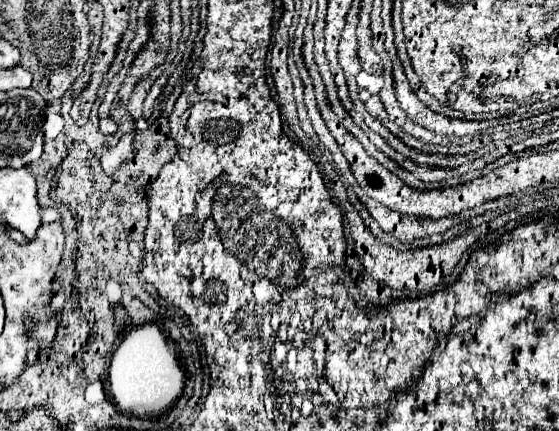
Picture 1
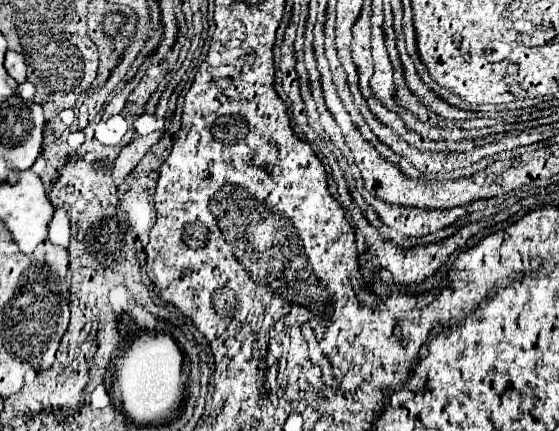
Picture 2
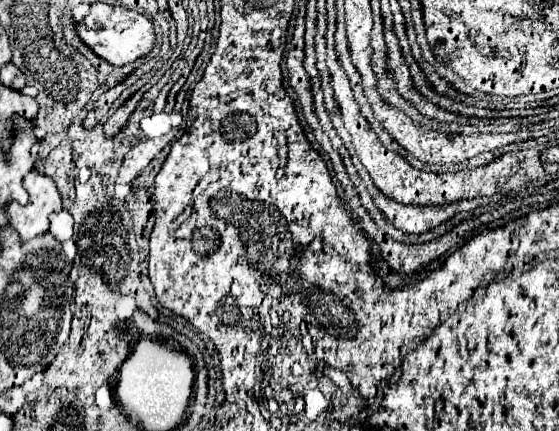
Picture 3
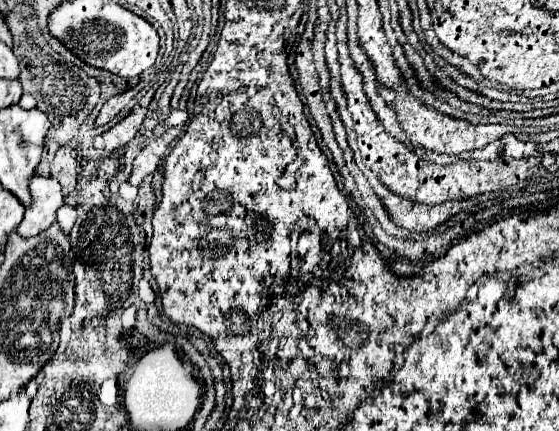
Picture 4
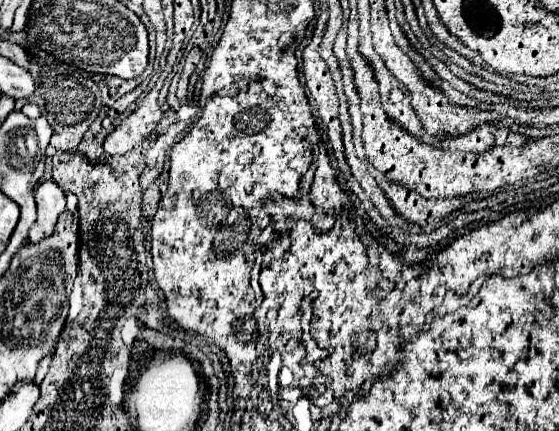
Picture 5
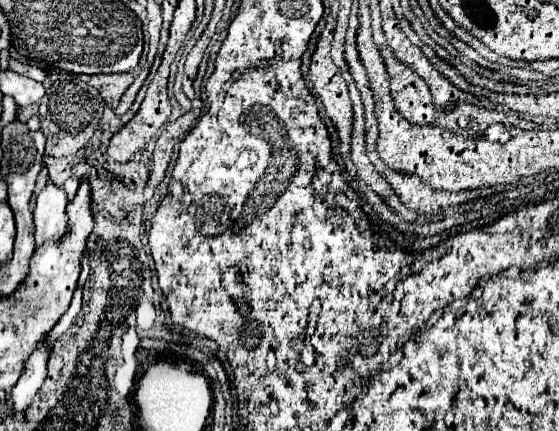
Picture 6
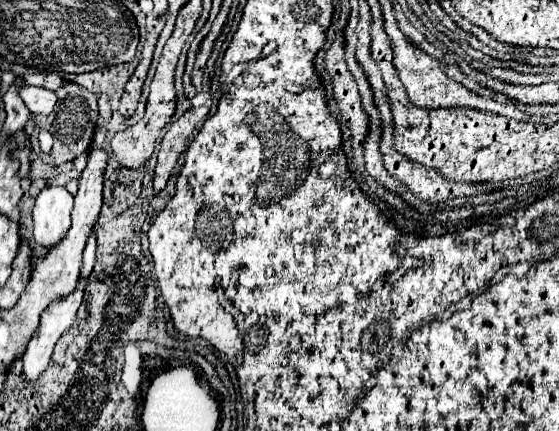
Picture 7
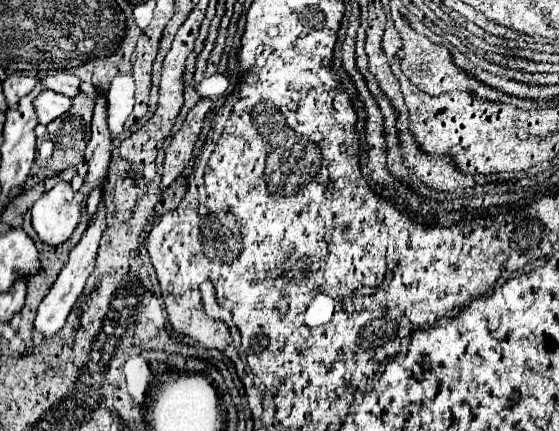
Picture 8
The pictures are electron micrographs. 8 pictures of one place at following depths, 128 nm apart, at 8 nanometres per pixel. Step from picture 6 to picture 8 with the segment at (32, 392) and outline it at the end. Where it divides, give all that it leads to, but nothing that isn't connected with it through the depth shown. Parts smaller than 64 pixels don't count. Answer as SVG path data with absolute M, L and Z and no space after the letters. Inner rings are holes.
M98 212L94 222L88 226L88 230L84 232L84 236L80 238L80 242L72 248L70 252L70 260L66 262L66 266L62 268L60 276L56 278L54 286L50 288L50 292L46 294L46 298L40 302L38 306L38 312L36 312L36 320L34 320L34 330L38 330L42 336L44 336L44 342L48 342L66 322L68 314L72 312L76 300L80 298L82 290L84 290L84 284L90 276L90 272L94 270L94 264L96 264L96 250L98 250L98 242L100 242L100 236L106 228L106 220L104 220L104 212Z

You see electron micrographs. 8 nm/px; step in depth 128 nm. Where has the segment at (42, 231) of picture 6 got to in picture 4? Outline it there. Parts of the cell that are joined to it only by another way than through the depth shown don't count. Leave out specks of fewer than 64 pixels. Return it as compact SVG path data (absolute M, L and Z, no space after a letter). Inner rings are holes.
M32 176L28 188L32 194L32 202L28 204L24 220L18 226L18 234L22 238L36 236L52 226L56 222L56 210L64 204L60 184L54 178Z

